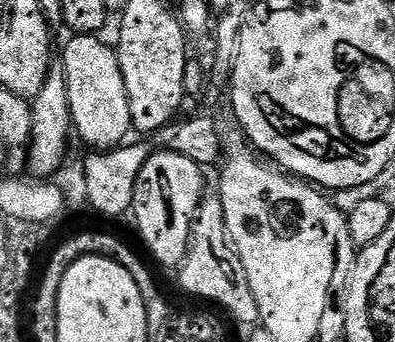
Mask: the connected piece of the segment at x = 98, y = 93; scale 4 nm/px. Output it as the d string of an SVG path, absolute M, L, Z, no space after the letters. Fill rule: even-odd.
M75 34L70 37L72 40L68 42L63 48L63 57L61 63L63 65L63 73L65 74L65 82L69 86L69 110L71 111L71 122L73 125L73 132L76 137L80 136L85 143L91 147L91 150L110 150L118 148L128 139L127 135L132 135L133 129L131 126L131 115L129 114L129 94L125 90L125 78L121 78L121 66L119 65L119 58L114 47L111 48L107 44L102 44L99 41L100 37L95 34Z

